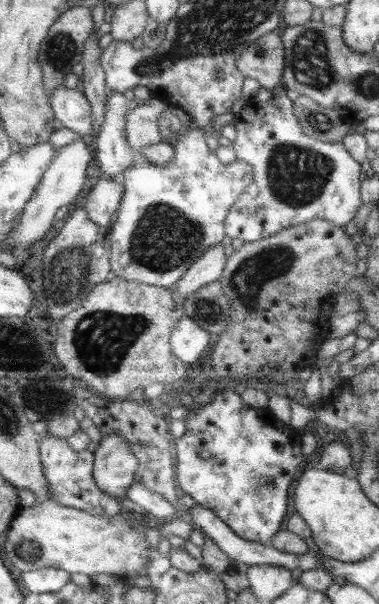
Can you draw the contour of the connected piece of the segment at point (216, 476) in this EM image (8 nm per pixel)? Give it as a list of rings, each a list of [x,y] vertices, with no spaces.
[[[227,387],[225,393],[203,408],[190,411],[185,425],[184,434],[173,442],[176,481],[181,493],[188,493],[197,504],[215,512],[239,537],[269,545],[289,511],[289,487],[306,459],[301,451],[301,434],[277,419],[268,407],[253,408],[243,403],[237,387]]]

